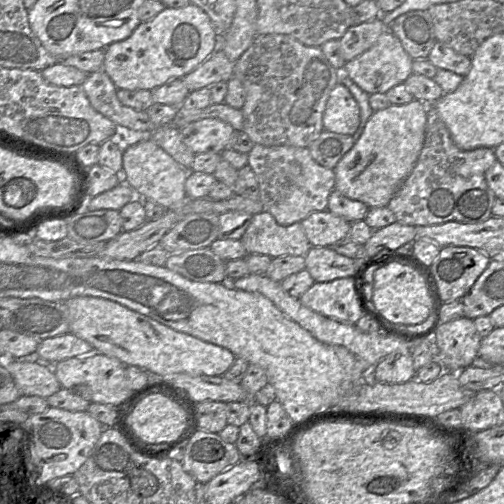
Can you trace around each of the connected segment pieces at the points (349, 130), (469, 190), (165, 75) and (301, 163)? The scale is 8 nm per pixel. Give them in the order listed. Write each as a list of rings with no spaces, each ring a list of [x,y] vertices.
[[[336,84],[330,92],[322,117],[324,131],[353,135],[360,124],[360,109],[349,90]]]
[[[429,105],[423,147],[413,170],[387,207],[394,213],[397,222],[410,226],[430,226],[449,221],[468,224],[484,222],[492,216],[496,198],[487,185],[485,174],[496,161],[491,148],[459,149],[436,109]]]
[[[190,3],[183,8],[165,8],[151,20],[141,22],[128,38],[108,45],[103,70],[118,89],[152,91],[170,80],[183,78],[218,47],[219,37],[209,17]]]
[[[255,144],[248,153],[248,166],[256,176],[263,210],[270,213],[279,225],[289,226],[313,212],[327,210],[329,195],[335,189],[335,173],[316,163],[308,147]]]

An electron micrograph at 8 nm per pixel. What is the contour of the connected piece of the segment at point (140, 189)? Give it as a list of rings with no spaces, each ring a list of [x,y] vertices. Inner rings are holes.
[[[152,139],[129,146],[123,152],[122,177],[143,199],[152,200],[165,209],[177,208],[186,199],[185,181],[188,171],[183,169],[169,154]]]

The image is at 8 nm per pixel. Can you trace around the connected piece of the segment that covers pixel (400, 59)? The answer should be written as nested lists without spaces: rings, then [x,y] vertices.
[[[385,30],[375,44],[355,59],[345,63],[343,69],[352,81],[369,95],[386,93],[402,84],[413,73],[413,59],[404,50],[400,40],[389,30]]]

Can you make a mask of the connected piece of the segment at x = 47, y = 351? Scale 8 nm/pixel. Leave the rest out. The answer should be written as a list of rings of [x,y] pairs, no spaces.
[[[66,333],[42,340],[35,351],[35,359],[53,365],[61,360],[88,354],[94,349],[90,343]]]

